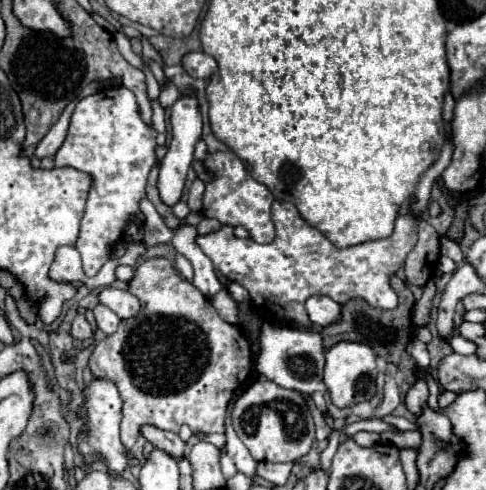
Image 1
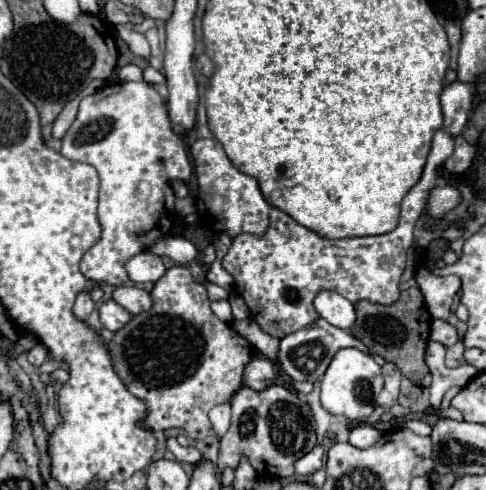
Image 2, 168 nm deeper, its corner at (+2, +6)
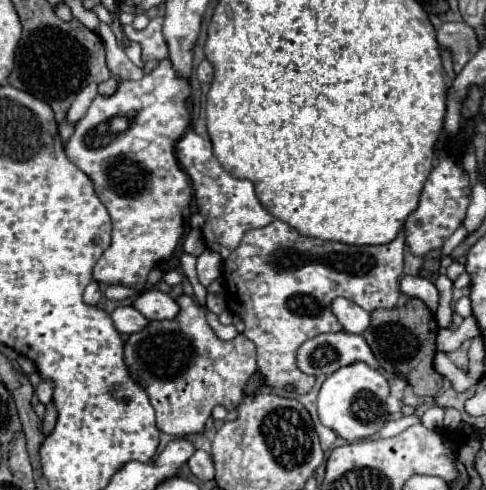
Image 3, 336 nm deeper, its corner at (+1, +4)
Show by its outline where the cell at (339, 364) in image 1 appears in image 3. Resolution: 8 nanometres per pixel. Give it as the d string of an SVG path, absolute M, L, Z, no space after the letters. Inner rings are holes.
M354 363L334 371L320 387L318 393L318 417L320 423L332 429L344 441L366 439L378 433L388 421L390 413L386 409L388 381L382 373L368 367L366 363Z

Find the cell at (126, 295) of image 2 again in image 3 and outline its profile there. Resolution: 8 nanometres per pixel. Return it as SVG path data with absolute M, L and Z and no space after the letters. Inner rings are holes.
M144 291L134 299L134 307L150 321L164 321L174 319L180 313L180 305L176 299L162 291Z

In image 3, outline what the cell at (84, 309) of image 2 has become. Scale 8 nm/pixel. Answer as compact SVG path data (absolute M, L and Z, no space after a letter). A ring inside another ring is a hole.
M92 281L92 283L86 287L86 291L84 291L84 303L88 303L88 305L98 305L100 295L102 295L102 293L100 293L98 283Z

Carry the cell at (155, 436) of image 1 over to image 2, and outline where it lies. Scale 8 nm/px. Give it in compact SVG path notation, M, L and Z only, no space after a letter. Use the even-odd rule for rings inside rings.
M169 437L169 439L167 439L167 449L169 449L169 451L175 455L175 459L181 461L181 463L193 465L193 463L197 463L197 461L201 459L201 453L199 453L195 447L181 447L175 437Z

